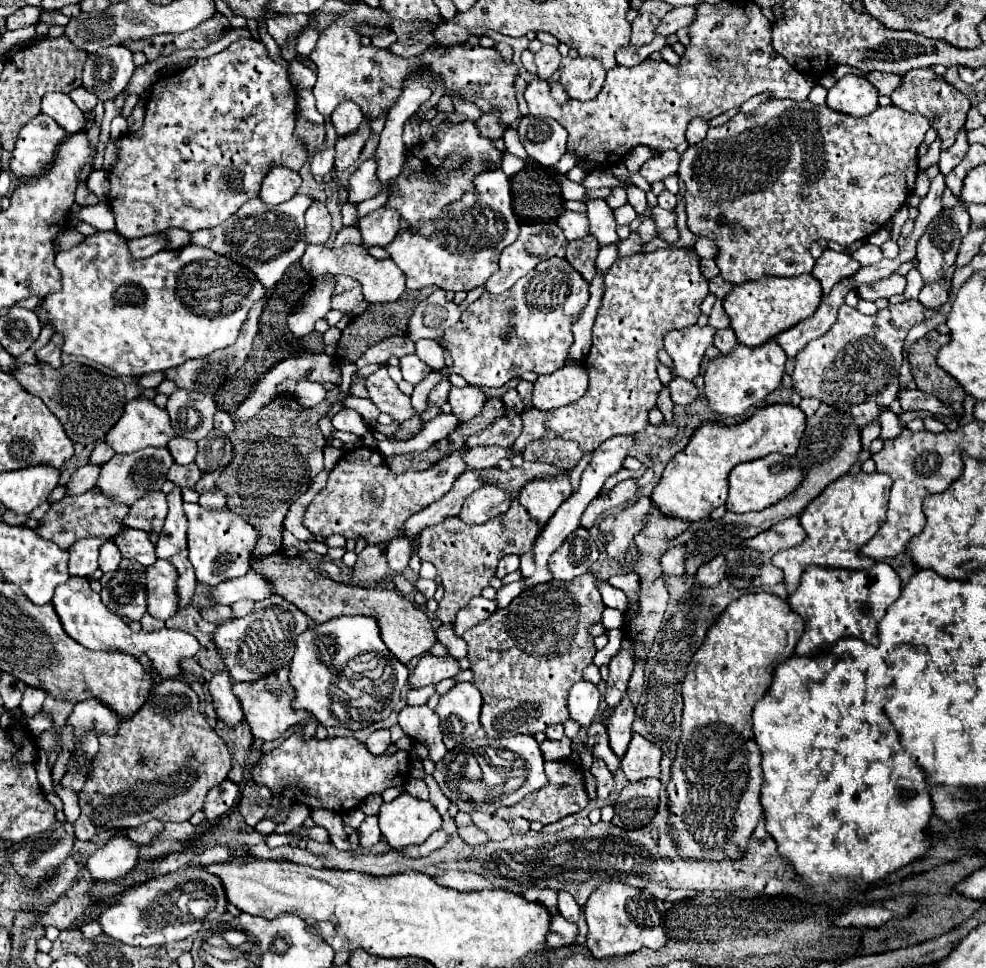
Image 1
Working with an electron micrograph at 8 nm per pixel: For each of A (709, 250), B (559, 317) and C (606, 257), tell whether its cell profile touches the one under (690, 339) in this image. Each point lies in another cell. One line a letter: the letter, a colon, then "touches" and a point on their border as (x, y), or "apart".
A: apart
B: apart
C: apart

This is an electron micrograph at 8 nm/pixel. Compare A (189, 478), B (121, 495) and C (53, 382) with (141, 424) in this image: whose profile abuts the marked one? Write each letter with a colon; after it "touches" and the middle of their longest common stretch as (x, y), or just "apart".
A: apart
B: touches (140, 449)
C: touches (117, 420)

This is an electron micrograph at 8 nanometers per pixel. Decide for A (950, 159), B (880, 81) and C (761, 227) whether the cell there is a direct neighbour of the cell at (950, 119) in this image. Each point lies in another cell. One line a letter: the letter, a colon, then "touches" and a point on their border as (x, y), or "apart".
A: touches (954, 141)
B: touches (896, 85)
C: touches (913, 112)

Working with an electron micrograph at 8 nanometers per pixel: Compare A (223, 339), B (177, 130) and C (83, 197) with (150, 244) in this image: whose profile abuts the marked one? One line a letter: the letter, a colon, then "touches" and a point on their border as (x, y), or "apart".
A: touches (142, 257)
B: touches (144, 235)
C: apart

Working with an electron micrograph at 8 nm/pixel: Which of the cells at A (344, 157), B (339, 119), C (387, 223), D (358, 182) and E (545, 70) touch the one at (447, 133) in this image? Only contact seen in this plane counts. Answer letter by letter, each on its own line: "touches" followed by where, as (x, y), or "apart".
A: apart
B: apart
C: touches (395, 209)
D: touches (397, 187)
E: apart

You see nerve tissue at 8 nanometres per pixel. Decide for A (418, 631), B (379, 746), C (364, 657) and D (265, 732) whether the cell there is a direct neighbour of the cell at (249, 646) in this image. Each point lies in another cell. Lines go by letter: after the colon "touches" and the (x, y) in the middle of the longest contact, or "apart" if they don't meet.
A: touches (294, 605)
B: apart
C: touches (295, 644)
D: touches (261, 677)

